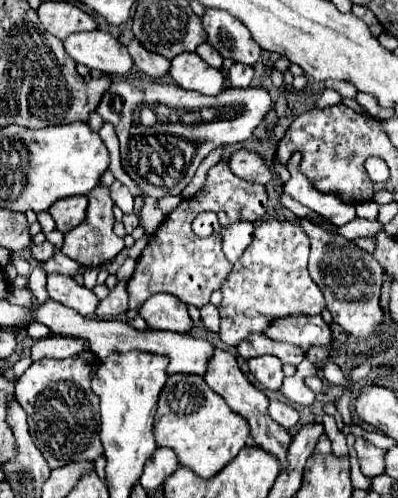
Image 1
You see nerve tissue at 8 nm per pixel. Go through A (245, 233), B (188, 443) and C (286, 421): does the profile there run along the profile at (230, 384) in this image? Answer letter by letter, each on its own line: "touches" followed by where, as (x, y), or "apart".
A: apart
B: touches (227, 404)
C: touches (274, 420)

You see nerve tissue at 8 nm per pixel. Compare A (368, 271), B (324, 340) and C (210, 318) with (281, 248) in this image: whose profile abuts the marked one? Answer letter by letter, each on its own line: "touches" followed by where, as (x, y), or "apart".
A: touches (307, 262)
B: touches (292, 315)
C: touches (219, 319)

